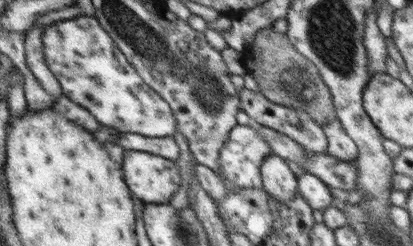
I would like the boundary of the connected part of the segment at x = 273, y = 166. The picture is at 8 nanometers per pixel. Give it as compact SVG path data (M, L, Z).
M270 154L261 163L262 189L281 202L289 202L296 197L297 177L290 170L285 159Z

